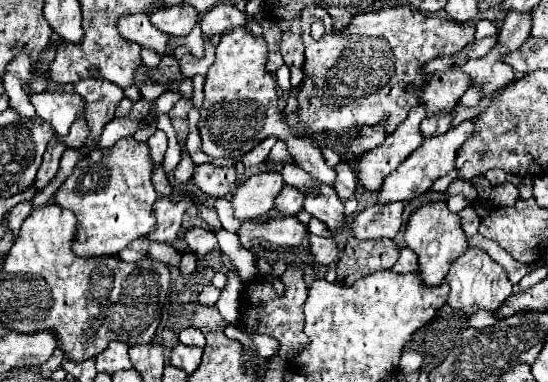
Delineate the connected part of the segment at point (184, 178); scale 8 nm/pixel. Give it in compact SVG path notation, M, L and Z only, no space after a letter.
M183 149L181 151L181 161L175 167L175 181L177 183L187 183L189 179L193 179L193 173L195 173L195 163L191 161L187 149Z

